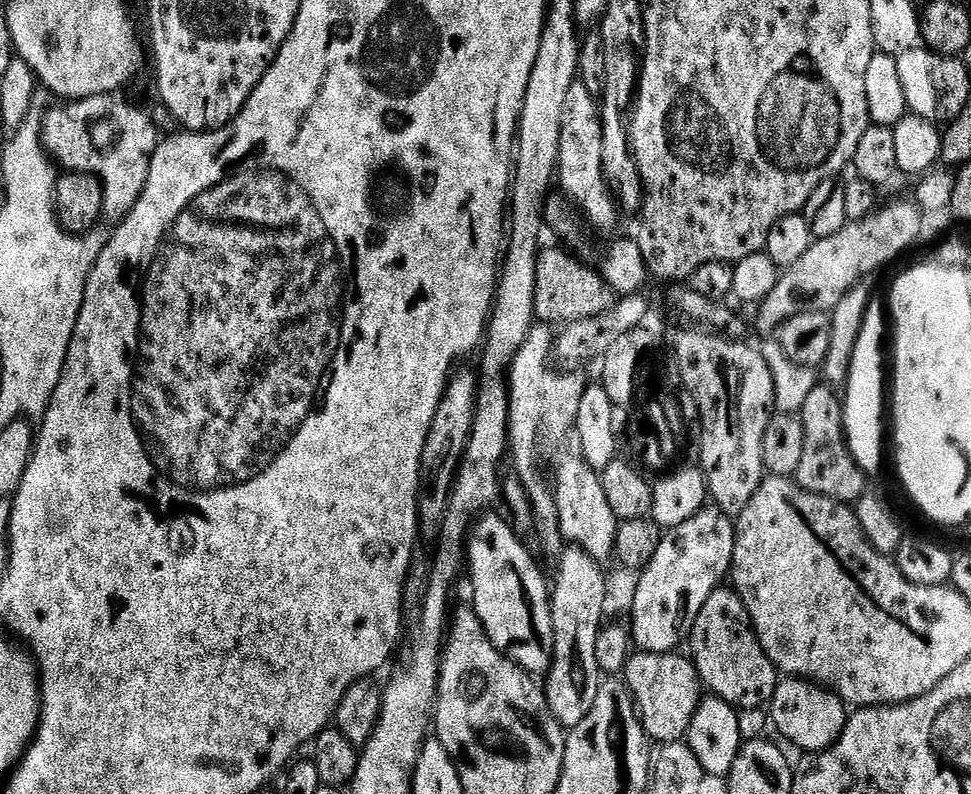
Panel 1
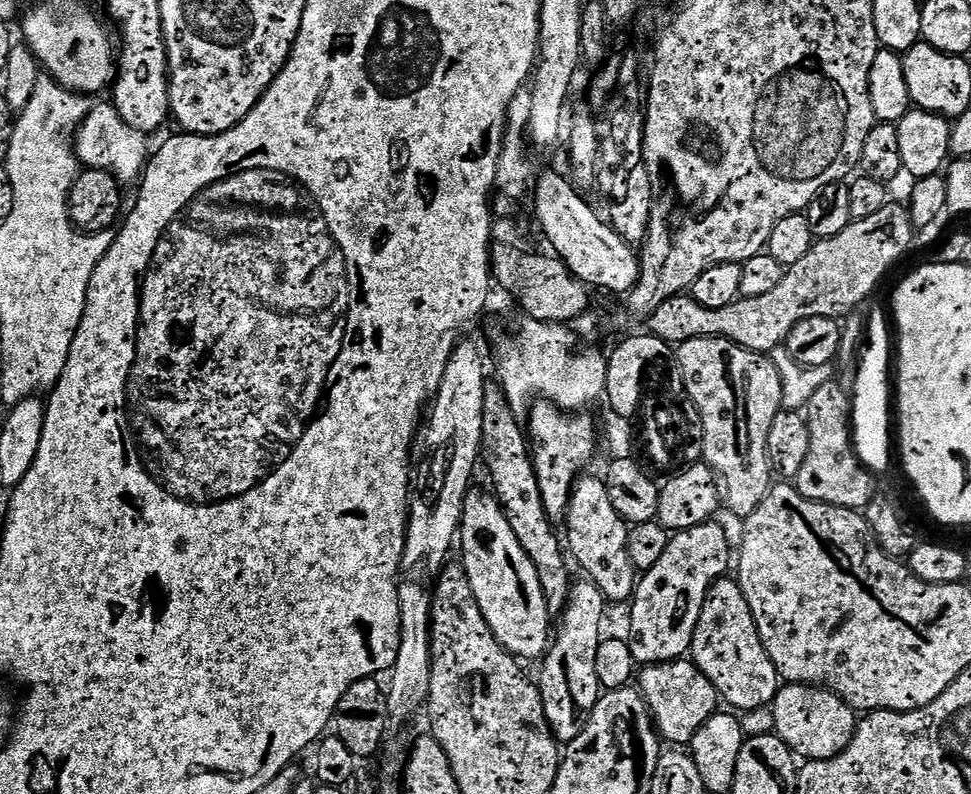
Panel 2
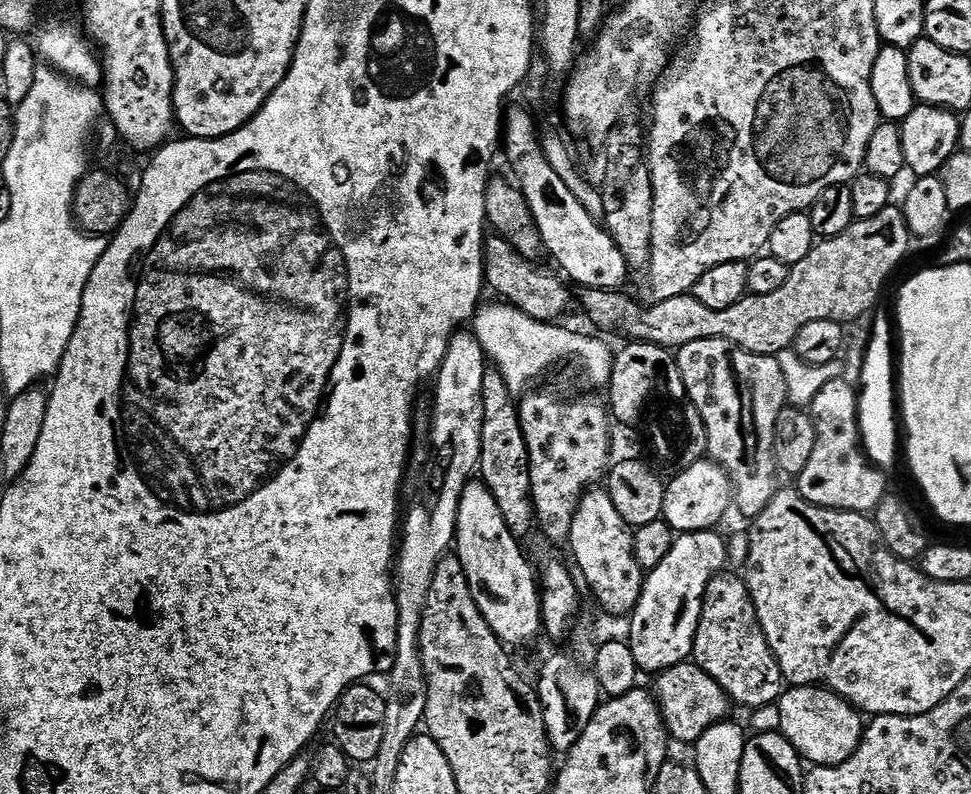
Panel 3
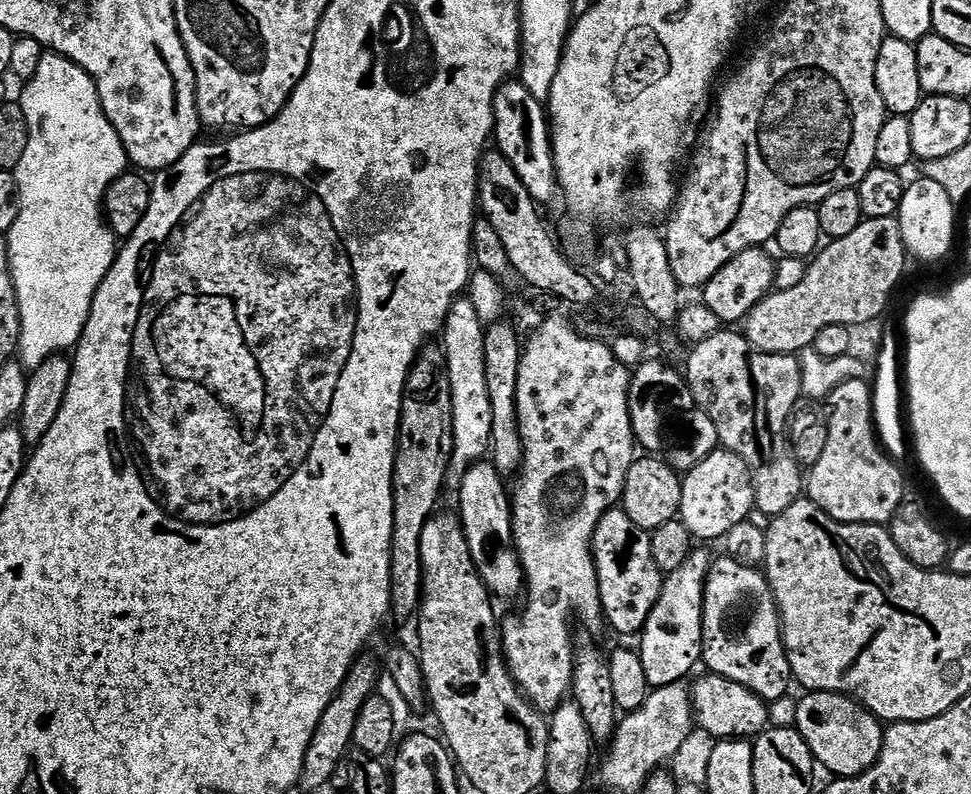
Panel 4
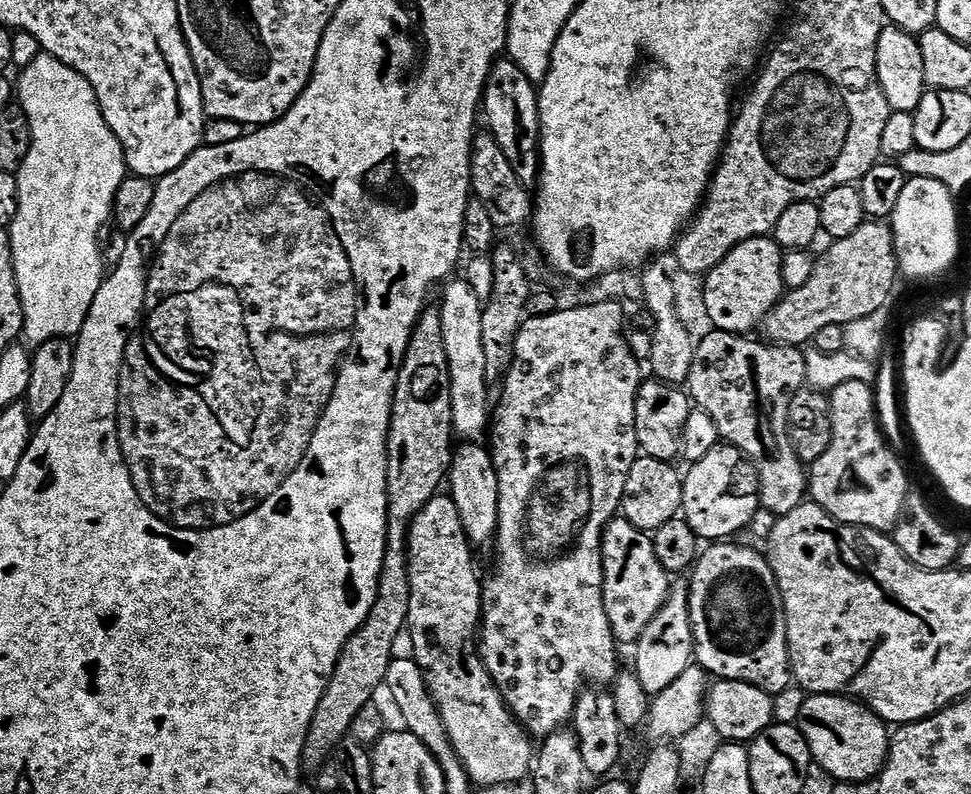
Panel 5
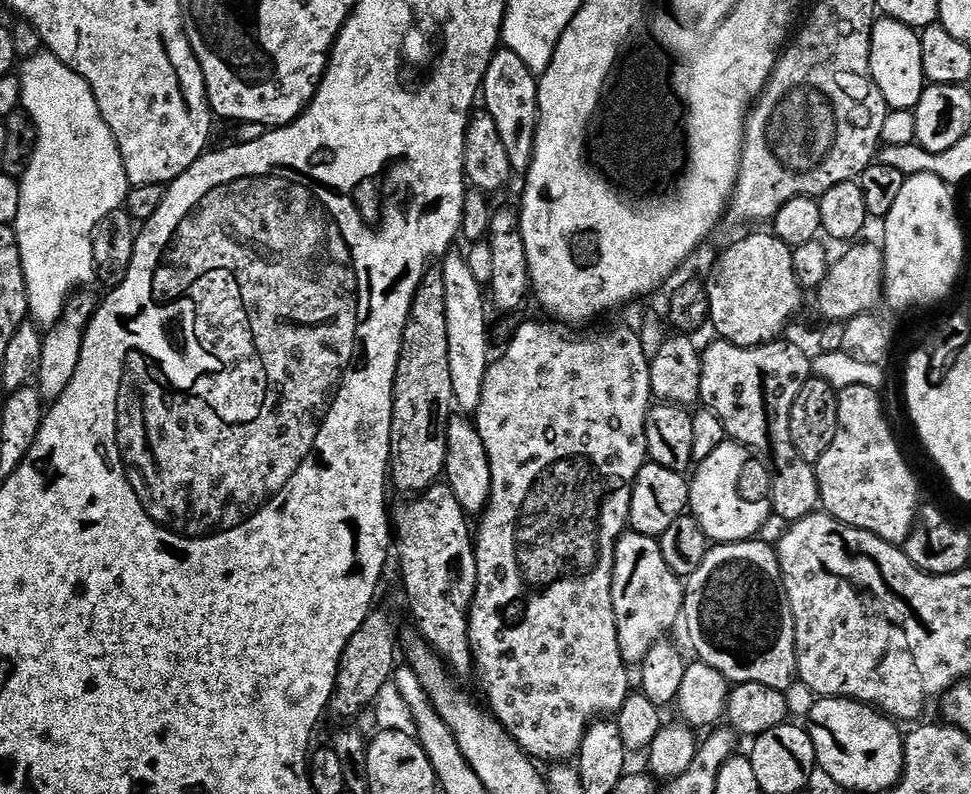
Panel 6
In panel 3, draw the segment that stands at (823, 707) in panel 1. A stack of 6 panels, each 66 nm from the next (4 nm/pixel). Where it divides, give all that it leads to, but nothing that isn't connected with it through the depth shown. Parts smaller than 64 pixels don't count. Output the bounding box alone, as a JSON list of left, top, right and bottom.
[778,686,865,765]

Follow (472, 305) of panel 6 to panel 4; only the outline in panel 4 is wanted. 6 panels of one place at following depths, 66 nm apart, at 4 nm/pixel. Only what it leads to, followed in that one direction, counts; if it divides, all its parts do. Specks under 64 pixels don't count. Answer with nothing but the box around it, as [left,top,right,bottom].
[440,298,493,492]

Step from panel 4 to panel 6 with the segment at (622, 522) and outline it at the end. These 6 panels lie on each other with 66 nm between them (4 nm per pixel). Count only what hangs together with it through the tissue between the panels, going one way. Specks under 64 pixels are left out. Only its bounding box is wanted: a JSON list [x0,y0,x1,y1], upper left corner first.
[611,530,684,662]

